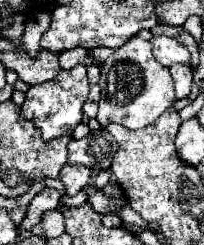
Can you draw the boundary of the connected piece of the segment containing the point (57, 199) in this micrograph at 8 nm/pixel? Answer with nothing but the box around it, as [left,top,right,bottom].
[19,189,61,229]

